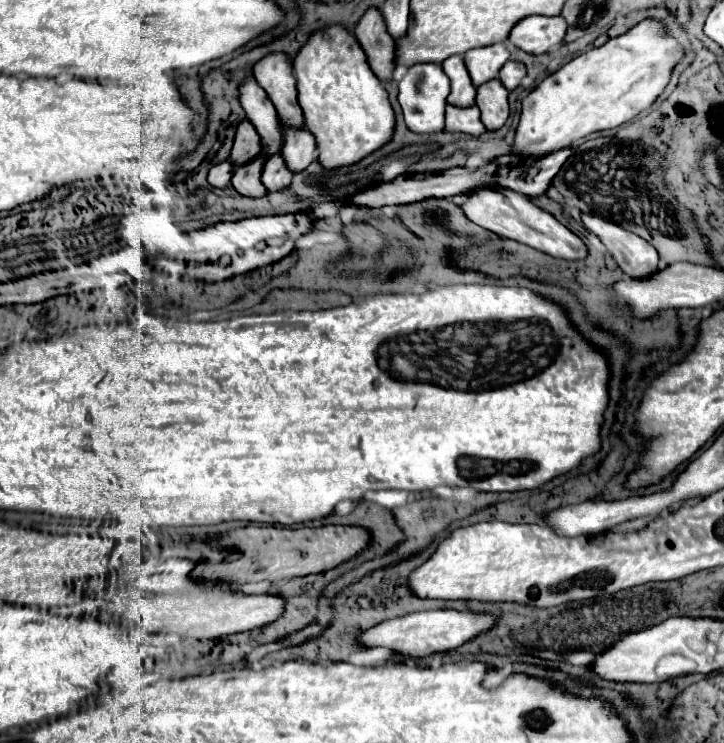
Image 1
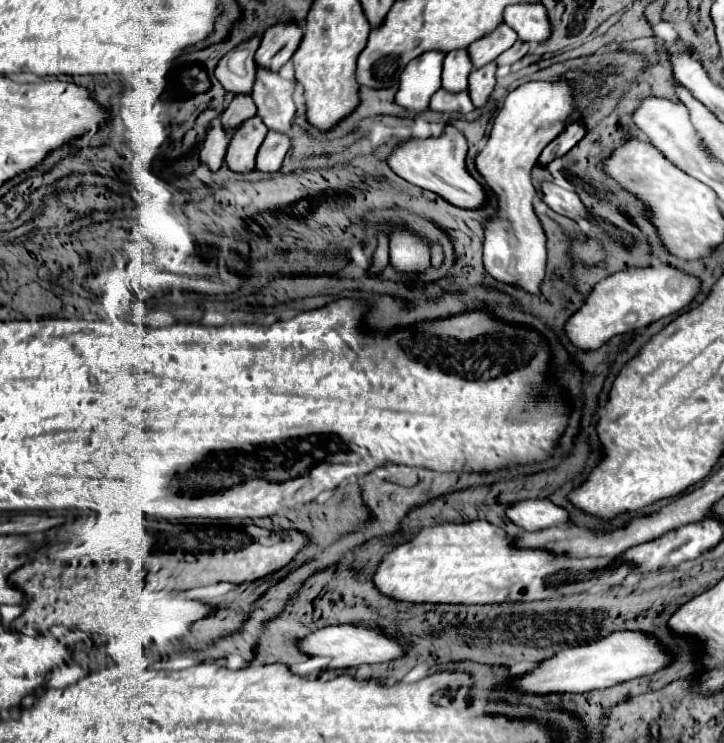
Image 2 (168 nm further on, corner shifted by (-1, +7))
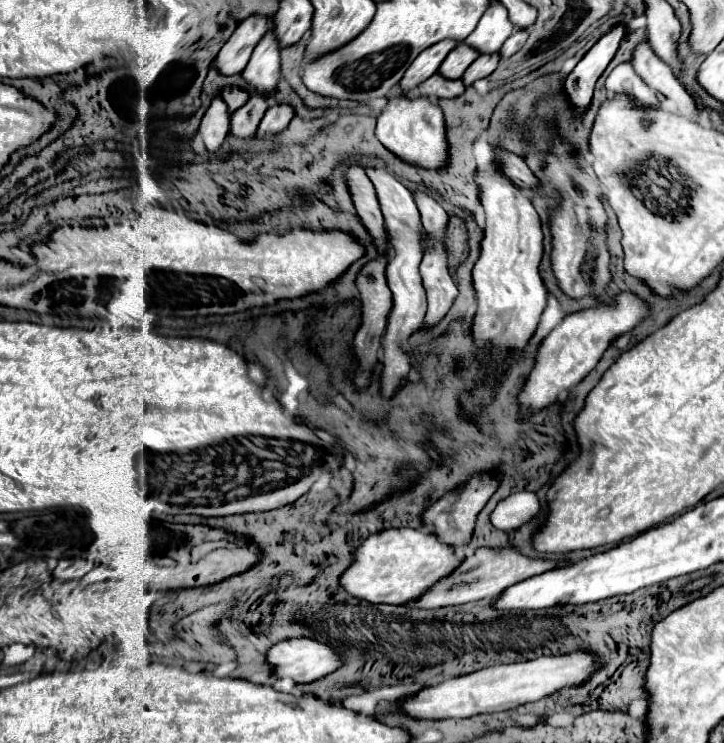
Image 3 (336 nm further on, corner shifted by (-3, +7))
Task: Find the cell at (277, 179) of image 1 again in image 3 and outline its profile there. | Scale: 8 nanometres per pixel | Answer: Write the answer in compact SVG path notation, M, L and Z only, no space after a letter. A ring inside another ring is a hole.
M278 103L272 105L272 107L266 111L266 115L264 115L264 119L262 119L256 135L258 135L258 137L266 137L266 135L270 135L270 133L278 133L278 131L286 129L294 115L296 115L296 113L294 113L294 107L292 107L292 105L278 105Z

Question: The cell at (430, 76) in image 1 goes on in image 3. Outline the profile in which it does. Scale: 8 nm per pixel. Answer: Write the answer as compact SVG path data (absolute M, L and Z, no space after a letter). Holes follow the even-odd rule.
M444 39L444 41L438 41L434 45L430 45L426 51L422 51L414 63L406 69L402 81L400 81L400 87L402 91L410 93L418 87L418 83L426 81L426 77L430 77L430 73L436 73L442 59L446 59L446 55L458 45L458 41L454 39Z

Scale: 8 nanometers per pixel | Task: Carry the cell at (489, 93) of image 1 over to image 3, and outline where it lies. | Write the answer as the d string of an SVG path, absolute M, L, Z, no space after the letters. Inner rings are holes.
M482 53L482 55L478 55L478 59L476 59L476 61L466 69L466 73L462 75L464 85L468 87L468 85L472 85L474 81L478 81L478 79L490 75L490 73L498 67L498 59L500 59L498 53Z

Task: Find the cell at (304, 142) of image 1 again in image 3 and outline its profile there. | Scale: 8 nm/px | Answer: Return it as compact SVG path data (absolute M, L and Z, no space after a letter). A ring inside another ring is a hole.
M272 21L268 23L268 31L264 37L256 43L254 53L248 59L246 69L242 71L242 77L252 83L262 95L276 89L280 75L280 41L274 35Z

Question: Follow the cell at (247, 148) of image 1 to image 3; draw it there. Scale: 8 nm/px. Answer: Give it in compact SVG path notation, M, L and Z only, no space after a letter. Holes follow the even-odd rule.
M224 87L222 89L222 99L228 103L228 109L234 113L236 109L240 109L248 99L250 99L250 95L248 95L248 91L244 91L244 89L240 89L240 87Z

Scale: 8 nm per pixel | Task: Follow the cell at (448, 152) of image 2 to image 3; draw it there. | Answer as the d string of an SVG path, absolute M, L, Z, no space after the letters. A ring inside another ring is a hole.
M398 93L394 97L388 97L388 103L378 117L376 125L376 137L380 143L396 153L400 159L424 167L424 169L436 169L444 167L448 159L448 141L446 141L446 125L442 109L432 103L428 97L412 97L406 93Z

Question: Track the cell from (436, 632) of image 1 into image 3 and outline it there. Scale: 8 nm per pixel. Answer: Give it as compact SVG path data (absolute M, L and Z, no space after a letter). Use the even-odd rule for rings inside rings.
M294 639L280 641L268 653L266 661L272 665L272 671L278 679L290 677L296 683L316 681L334 669L338 669L338 657L332 649L318 641Z

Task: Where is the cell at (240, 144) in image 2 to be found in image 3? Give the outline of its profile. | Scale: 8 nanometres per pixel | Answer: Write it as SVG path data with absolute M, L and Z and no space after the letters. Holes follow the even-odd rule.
M258 93L252 95L246 105L242 105L238 111L232 113L232 127L230 127L232 131L230 133L240 135L240 137L254 135L266 109L268 109L268 99Z

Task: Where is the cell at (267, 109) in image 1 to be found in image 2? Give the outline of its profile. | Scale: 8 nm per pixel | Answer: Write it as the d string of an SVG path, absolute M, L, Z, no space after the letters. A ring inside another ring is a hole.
M254 37L234 51L226 53L216 67L216 77L232 95L250 95L256 83L256 65L254 65L254 51L260 43L260 37Z

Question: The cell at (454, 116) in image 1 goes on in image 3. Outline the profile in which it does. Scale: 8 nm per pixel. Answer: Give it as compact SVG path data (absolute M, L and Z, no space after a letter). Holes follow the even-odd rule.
M440 73L430 75L418 89L414 89L416 95L426 95L426 97L458 97L464 93L462 79L446 79Z

